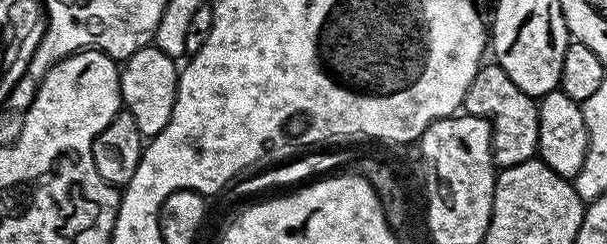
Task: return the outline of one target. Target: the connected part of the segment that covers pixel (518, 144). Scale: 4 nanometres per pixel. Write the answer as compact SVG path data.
M497 62L479 67L472 86L466 91L465 111L484 118L494 134L494 162L499 169L520 166L520 162L535 159L538 154L538 106L535 97L524 94Z

